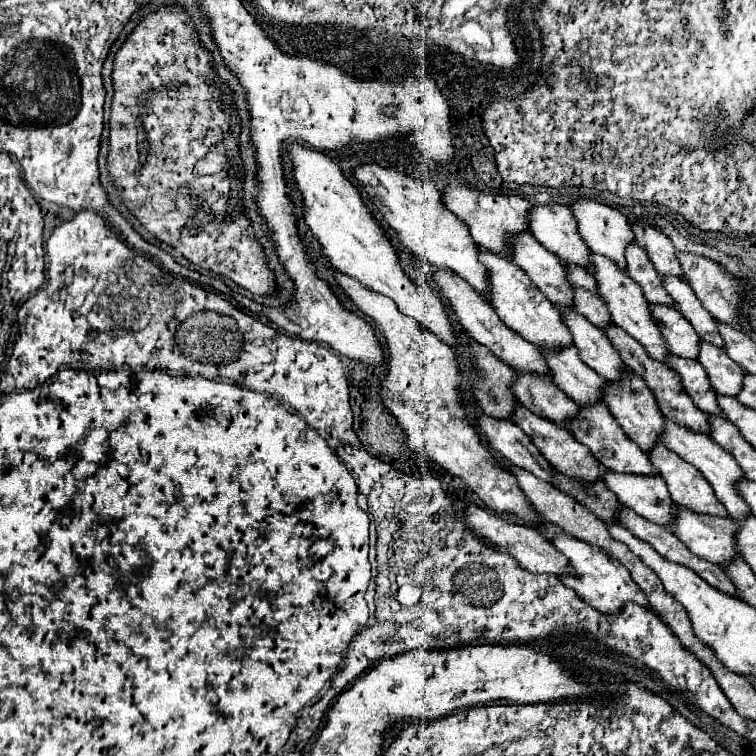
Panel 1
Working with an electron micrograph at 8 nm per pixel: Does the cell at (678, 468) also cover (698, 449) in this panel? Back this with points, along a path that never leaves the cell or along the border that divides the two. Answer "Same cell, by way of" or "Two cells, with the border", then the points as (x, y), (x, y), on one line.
Two cells, with the border (660, 442), (664, 447), (682, 457), (684, 461), (699, 469), (702, 472), (703, 478), (706, 478), (706, 481), (710, 483), (716, 497), (722, 503)

